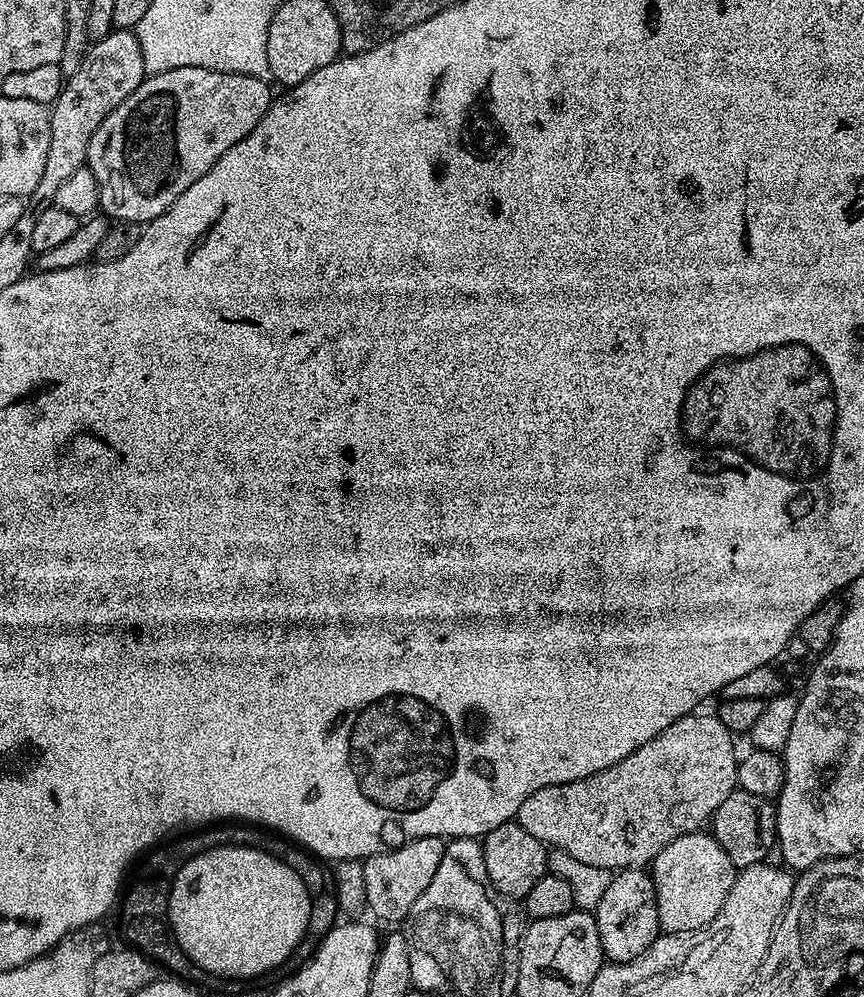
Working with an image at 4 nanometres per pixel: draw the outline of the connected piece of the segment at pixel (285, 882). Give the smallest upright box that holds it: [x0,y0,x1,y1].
[166,844,313,980]

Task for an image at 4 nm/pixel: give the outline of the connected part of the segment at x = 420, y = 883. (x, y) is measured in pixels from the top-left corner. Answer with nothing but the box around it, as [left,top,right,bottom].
[363,836,445,921]

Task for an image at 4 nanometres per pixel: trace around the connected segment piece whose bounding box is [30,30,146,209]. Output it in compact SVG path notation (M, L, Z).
M114 30L109 36L95 41L89 47L84 61L75 74L67 77L59 98L50 108L50 154L46 154L46 170L42 170L42 182L38 182L30 197L31 203L36 203L37 209L49 207L62 182L87 165L90 138L98 130L98 126L102 126L106 117L126 97L134 94L134 90L138 90L145 78L142 46L135 31Z

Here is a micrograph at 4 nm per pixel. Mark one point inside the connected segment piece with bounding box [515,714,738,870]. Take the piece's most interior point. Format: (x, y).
(622, 817)

